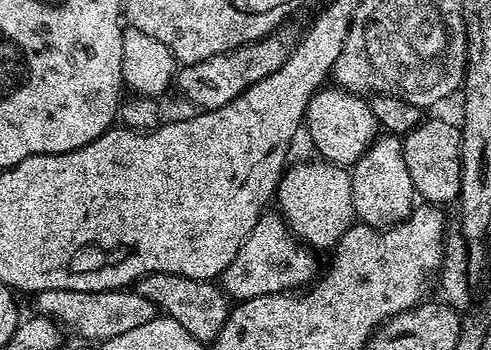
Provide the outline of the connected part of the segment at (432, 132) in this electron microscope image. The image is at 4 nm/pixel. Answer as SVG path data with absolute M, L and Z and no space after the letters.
M425 118L402 140L415 194L428 205L455 204L460 198L460 136L457 128L440 119Z

